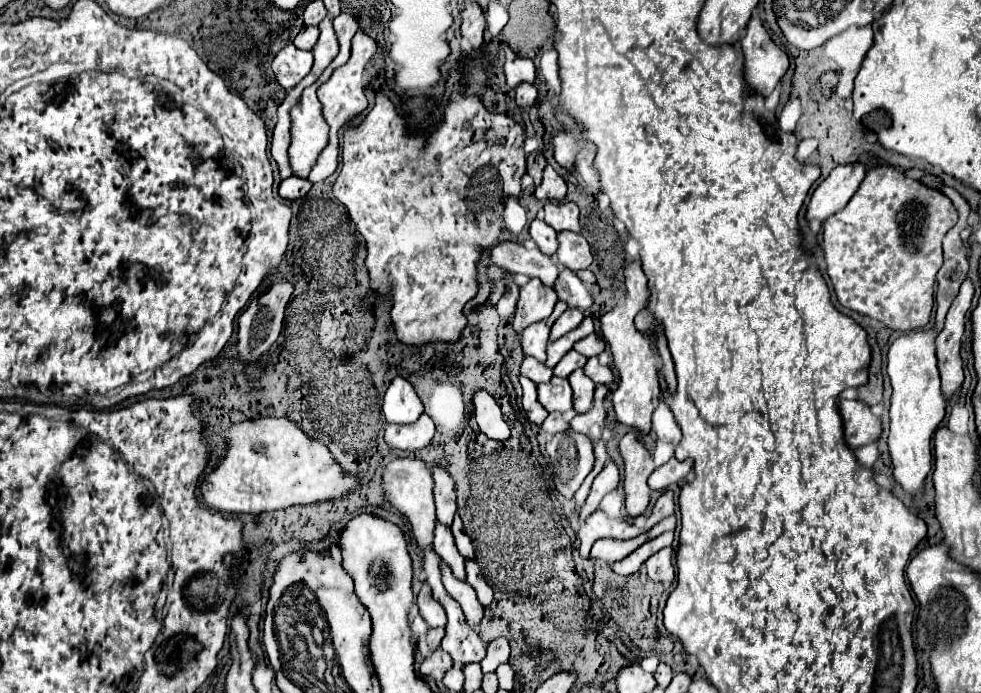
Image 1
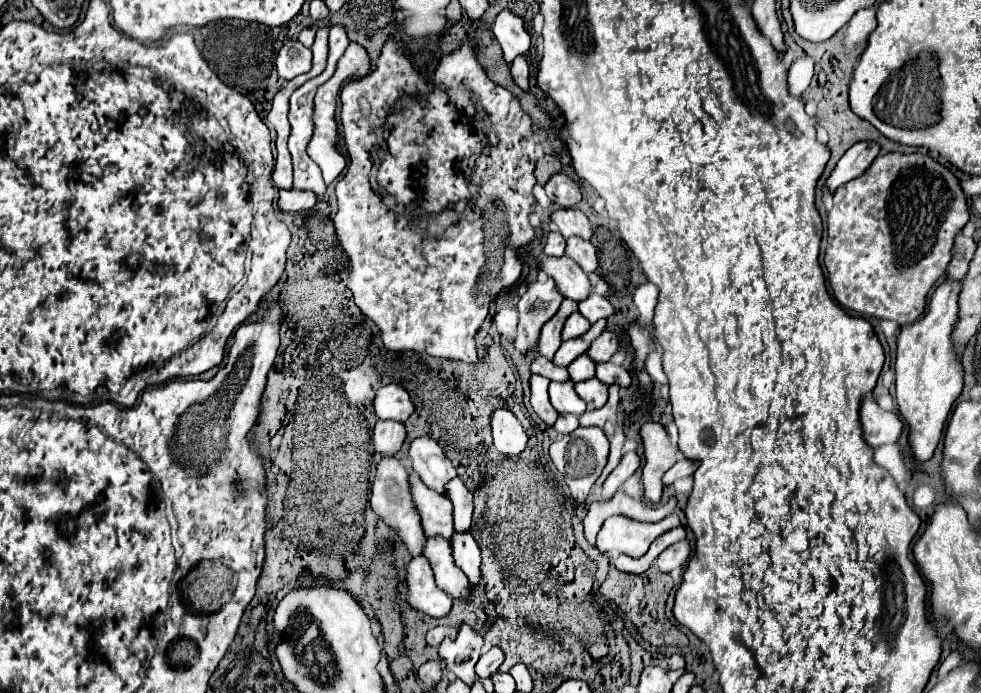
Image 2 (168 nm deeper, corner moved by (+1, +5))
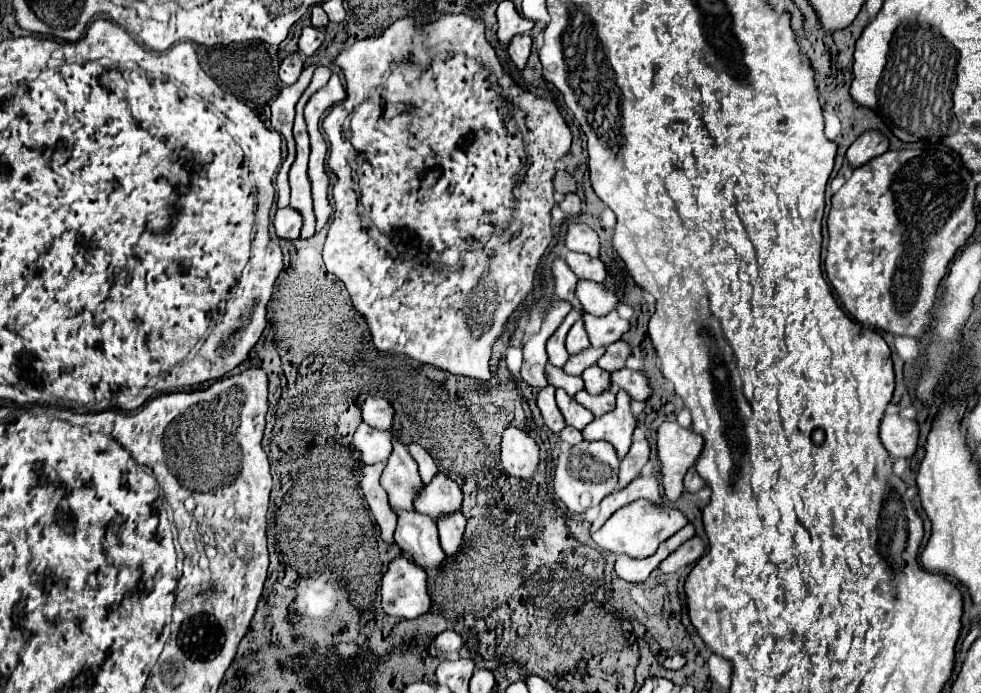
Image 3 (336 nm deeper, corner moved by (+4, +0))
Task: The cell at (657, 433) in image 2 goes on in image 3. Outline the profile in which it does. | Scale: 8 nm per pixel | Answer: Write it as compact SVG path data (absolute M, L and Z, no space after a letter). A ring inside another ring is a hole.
M663 422L657 430L659 462L663 476L663 490L669 500L683 494L683 478L697 462L703 448L703 438L691 428L681 428L677 422Z

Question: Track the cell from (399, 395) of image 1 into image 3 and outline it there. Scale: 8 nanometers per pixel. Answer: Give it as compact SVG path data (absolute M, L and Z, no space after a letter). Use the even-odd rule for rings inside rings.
M367 398L361 406L363 422L367 422L373 428L389 430L393 426L393 408L383 398Z

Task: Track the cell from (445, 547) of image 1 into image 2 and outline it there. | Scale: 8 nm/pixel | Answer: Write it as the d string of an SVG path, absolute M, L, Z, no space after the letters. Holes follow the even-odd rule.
M414 471L410 473L410 485L414 505L422 515L424 533L428 537L444 537L446 541L450 541L454 533L452 503L444 495L428 489Z

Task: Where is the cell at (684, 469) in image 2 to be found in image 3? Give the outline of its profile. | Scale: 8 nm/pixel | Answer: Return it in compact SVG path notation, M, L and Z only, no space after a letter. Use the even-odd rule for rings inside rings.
M691 468L691 470L687 472L687 476L685 476L685 490L687 490L687 492L697 492L697 490L701 490L701 488L705 488L705 480L697 474L695 468Z

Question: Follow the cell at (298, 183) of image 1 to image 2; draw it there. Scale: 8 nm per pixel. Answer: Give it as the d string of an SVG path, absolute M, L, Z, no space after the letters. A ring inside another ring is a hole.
M280 189L280 209L282 211L308 211L316 203L316 195L300 189Z

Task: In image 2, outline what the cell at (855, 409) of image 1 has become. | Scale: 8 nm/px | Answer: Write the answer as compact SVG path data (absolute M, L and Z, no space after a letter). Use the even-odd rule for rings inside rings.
M862 399L860 405L862 437L870 447L882 443L896 443L902 433L902 421L896 413L888 413L878 407L874 399Z

